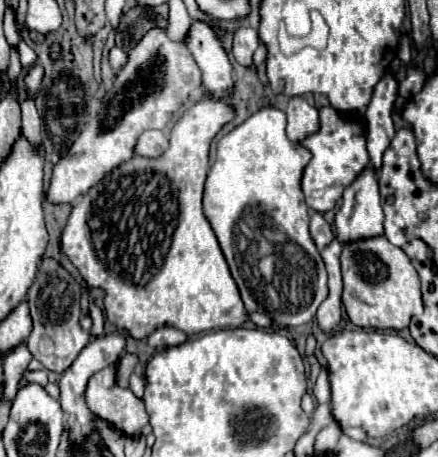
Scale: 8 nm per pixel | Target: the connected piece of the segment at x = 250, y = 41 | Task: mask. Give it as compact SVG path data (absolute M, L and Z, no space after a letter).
M239 27L233 33L233 55L237 63L251 67L251 55L259 47L259 37L257 29L253 27Z

